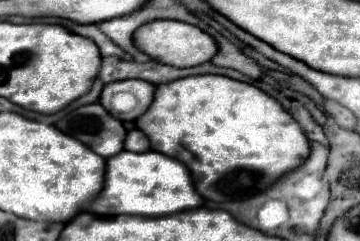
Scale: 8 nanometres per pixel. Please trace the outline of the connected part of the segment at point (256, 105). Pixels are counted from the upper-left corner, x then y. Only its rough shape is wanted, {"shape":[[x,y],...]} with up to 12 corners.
{"shape":[[222,75],[156,87],[136,121],[210,201],[310,155],[300,123]]}

